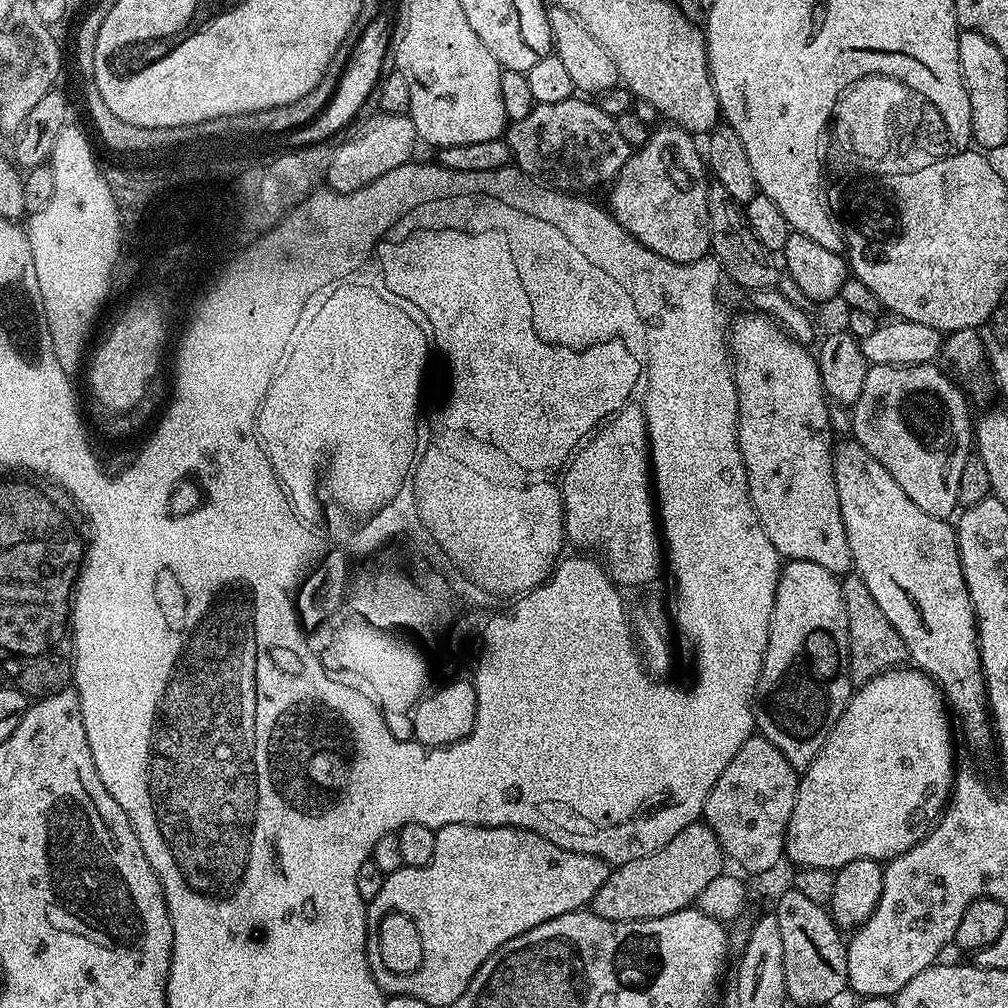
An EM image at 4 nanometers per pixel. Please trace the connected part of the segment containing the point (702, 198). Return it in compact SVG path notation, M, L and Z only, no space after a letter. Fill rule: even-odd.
M675 126L667 127L649 131L648 141L629 155L607 189L606 207L635 240L642 242L642 246L654 250L654 254L662 254L662 258L670 258L670 262L689 264L692 260L701 259L710 248L706 239L710 180L706 175L705 157L692 141L695 140L693 133Z

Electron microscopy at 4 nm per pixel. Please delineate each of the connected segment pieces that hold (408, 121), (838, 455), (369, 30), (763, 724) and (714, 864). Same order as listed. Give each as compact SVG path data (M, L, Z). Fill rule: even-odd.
M373 112L373 116L366 117L360 125L357 123L348 133L353 132L331 149L326 175L331 191L353 192L413 159L412 151L418 145L418 137L411 116L399 112Z
M855 438L847 439L833 447L832 469L855 575L860 577L866 590L870 590L874 602L878 602L878 610L886 614L886 622L898 630L907 659L936 681L954 716L956 711L965 742L972 748L991 749L994 729L988 710L988 696L984 691L980 641L976 639L976 615L966 590L966 578L962 574L956 529L947 519L931 516L926 514L926 510L914 506L914 502L906 498L906 490L890 478L886 466L882 466L882 462L871 456Z
M379 12L373 21L362 29L360 38L354 46L348 63L335 88L335 92L326 107L322 109L320 115L312 120L312 122L293 129L285 137L292 149L323 143L330 139L328 137L338 133L344 126L347 125L346 127L349 127L353 123L352 118L359 112L367 98L369 100L375 88L379 85L383 73L384 58L385 60L387 59L390 48L392 37L390 31L391 20L392 18L389 18L386 12Z
M789 560L780 569L774 606L768 623L768 641L760 677L756 683L754 724L789 760L793 768L803 770L826 742L836 719L844 713L854 681L848 671L848 623L840 594L840 580L818 562Z
M703 822L691 824L657 852L615 865L598 894L594 894L590 911L607 920L649 920L674 914L693 907L707 883L725 871L724 864L726 857L710 826Z

